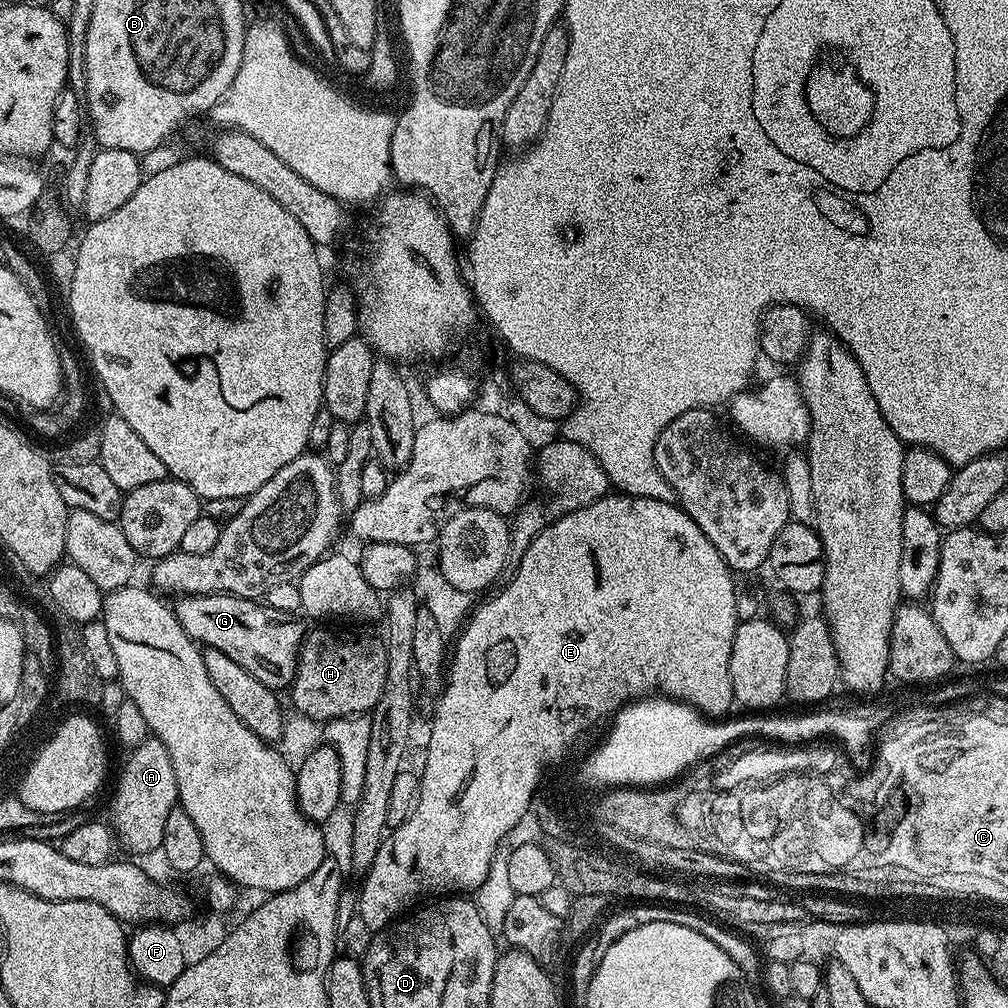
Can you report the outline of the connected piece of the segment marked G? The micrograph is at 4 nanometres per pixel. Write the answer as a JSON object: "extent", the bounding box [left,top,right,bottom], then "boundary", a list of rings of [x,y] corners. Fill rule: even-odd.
{"extent":[174,596,306,690],"boundary":[[[186,596],[175,601],[177,604],[174,604],[174,611],[176,613],[176,617],[178,618],[178,622],[182,626],[182,630],[186,630],[186,634],[192,640],[196,641],[197,645],[203,646],[204,648],[213,648],[214,650],[222,650],[222,654],[226,654],[226,658],[234,658],[234,662],[238,662],[238,666],[242,666],[242,670],[246,670],[250,674],[254,674],[254,678],[258,678],[258,682],[262,682],[266,687],[273,690],[281,690],[280,688],[287,689],[289,685],[291,685],[292,680],[296,677],[296,662],[300,658],[300,645],[304,643],[304,637],[306,635],[306,627],[304,628],[305,621],[303,619],[295,620],[294,617],[291,616],[288,612],[283,612],[280,608],[271,608],[268,604],[260,604],[264,602],[257,602],[256,600],[247,600],[246,598],[242,598],[241,596]]]}

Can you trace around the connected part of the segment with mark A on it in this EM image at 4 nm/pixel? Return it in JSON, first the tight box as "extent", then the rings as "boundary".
{"extent":[112,738,178,854],"boundary":[[[149,738],[143,740],[136,748],[127,753],[128,761],[124,764],[124,769],[120,772],[120,781],[116,784],[116,793],[112,796],[112,812],[116,815],[114,831],[119,843],[124,844],[135,854],[148,853],[158,850],[162,846],[162,833],[166,830],[166,817],[170,810],[177,807],[178,786],[174,778],[174,762],[170,758],[170,750],[160,740]]]}

